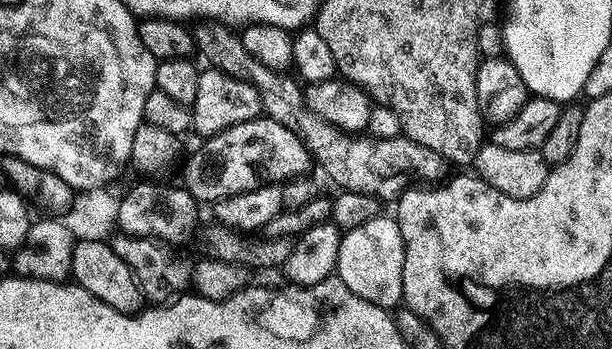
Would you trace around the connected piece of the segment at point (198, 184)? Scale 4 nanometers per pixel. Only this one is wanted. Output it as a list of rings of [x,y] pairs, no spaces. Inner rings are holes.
[[[261,115],[246,123],[234,123],[226,131],[201,140],[200,149],[188,157],[184,165],[183,192],[193,201],[215,203],[242,195],[246,191],[261,189],[269,183],[283,183],[290,177],[301,176],[300,157],[305,156],[304,144],[282,123]]]

